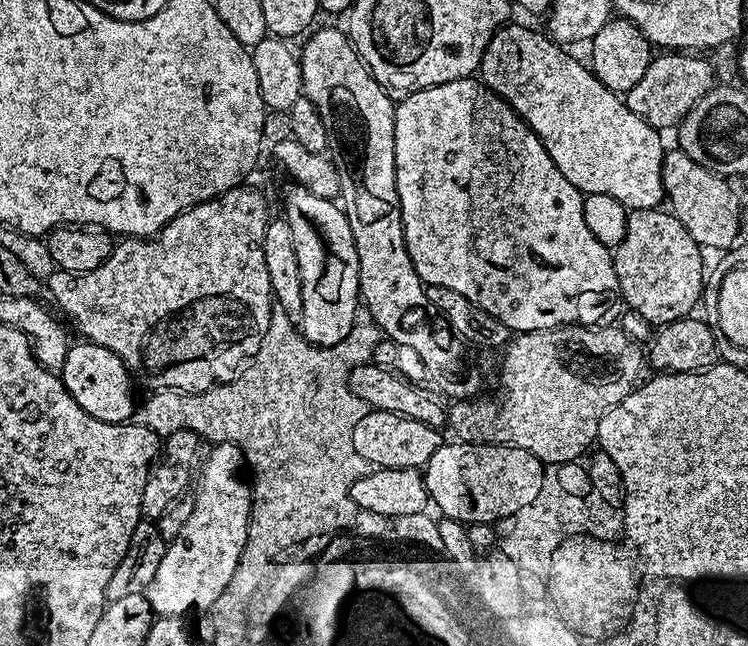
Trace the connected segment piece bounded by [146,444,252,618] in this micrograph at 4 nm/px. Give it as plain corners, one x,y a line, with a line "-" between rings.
212,444
208,457
203,457
204,473
199,473
200,489
194,492
193,510
186,526
171,540
165,550
165,557
158,565
158,572
150,582
146,595
156,616
187,617
187,612
207,613
218,602
222,590
234,578
234,570
240,565
244,547
248,541
248,519
252,513
252,490
246,479
244,455
233,444

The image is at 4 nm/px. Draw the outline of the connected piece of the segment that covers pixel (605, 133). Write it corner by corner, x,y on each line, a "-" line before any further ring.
509,22
490,38
480,59
478,76
491,92
501,96
528,123
542,146
546,146
546,154
554,158
554,166
574,182
579,192
610,194
610,198
618,198
629,210
661,207
665,199
662,162
666,151
666,145
660,141
661,133
650,126
650,122
638,118
623,95
602,86
585,61
583,64
575,60
568,52
571,51
567,47
556,44
543,31
535,32

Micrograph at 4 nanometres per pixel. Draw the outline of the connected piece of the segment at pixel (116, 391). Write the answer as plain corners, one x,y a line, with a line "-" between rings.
85,340
79,343
73,343
69,347
63,362
60,371
63,384
78,402
78,406
86,410
91,417
115,424
129,421
135,413
136,401
134,402
132,396
133,381
128,368
112,350

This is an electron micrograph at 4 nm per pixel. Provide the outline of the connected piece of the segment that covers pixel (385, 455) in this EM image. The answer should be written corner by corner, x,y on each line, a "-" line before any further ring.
371,409
354,426
354,448
362,458
366,458
373,469
378,468
418,468
423,469
429,458
444,443
443,433
416,419
396,415
393,412

